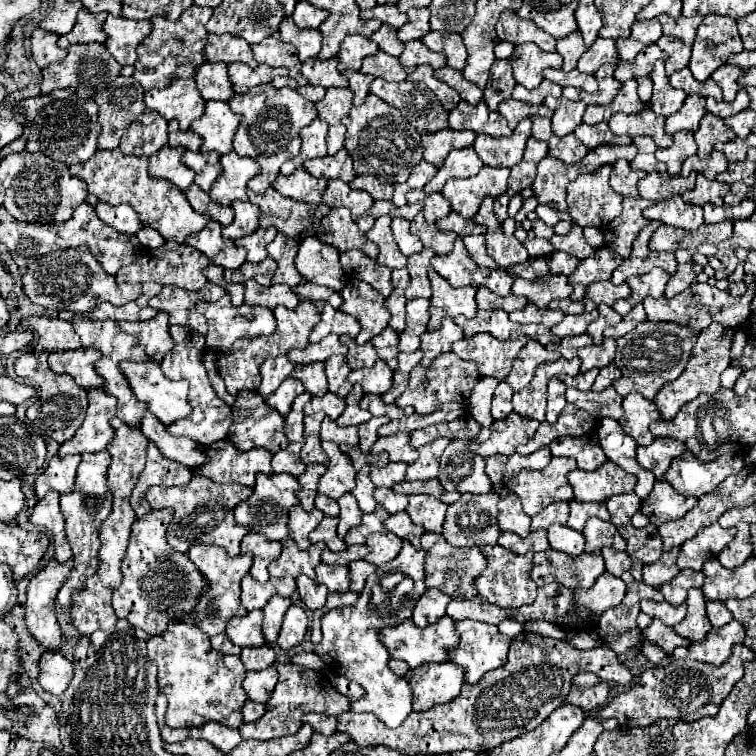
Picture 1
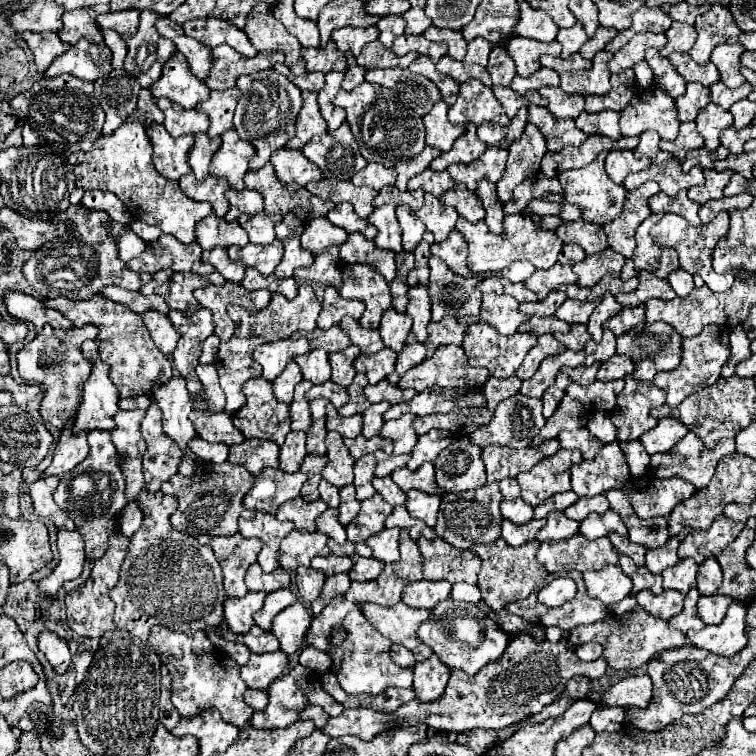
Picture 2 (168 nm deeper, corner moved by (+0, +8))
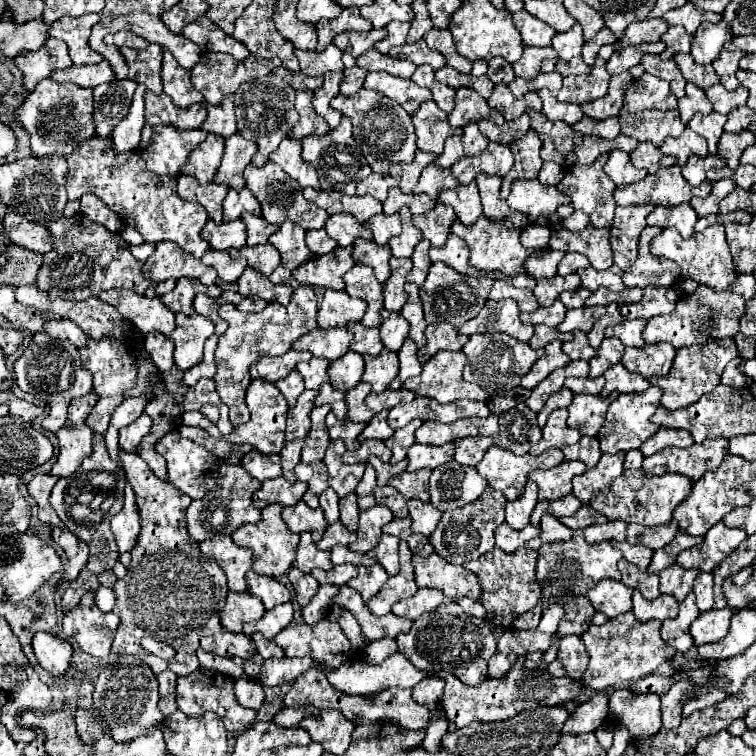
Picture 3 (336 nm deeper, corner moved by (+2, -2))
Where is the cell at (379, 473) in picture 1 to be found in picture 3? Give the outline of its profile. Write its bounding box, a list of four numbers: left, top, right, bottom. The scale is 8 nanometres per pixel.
[368,456,408,486]

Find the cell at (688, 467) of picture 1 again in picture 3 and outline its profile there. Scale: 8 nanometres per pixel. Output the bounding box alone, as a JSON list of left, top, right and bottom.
[644,440,728,482]

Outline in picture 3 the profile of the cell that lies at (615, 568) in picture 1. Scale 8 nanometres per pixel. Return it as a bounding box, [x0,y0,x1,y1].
[614,542,652,570]

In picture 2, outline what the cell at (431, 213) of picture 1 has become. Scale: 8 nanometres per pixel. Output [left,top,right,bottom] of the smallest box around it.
[422,170,454,198]

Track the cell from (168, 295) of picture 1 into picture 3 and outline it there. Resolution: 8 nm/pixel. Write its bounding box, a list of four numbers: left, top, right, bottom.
[162,278,204,314]

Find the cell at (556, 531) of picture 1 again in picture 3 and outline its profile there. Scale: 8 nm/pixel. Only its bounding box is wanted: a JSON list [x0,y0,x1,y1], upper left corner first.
[540,516,572,544]

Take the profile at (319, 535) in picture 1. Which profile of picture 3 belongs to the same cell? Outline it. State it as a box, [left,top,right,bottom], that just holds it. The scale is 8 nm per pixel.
[318,522,356,550]

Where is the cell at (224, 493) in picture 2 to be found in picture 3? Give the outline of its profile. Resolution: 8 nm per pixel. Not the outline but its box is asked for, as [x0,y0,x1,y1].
[186,464,260,542]

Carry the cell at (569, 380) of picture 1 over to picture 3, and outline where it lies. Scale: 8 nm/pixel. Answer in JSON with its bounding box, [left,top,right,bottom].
[564,378,604,394]

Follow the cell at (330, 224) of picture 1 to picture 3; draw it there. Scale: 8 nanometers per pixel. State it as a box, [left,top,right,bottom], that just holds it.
[324,214,372,246]

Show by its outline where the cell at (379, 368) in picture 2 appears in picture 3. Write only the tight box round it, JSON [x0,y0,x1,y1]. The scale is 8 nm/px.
[362,350,398,392]

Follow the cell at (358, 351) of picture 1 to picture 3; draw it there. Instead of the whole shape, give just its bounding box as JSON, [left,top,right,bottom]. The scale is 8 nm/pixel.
[348,322,384,356]

